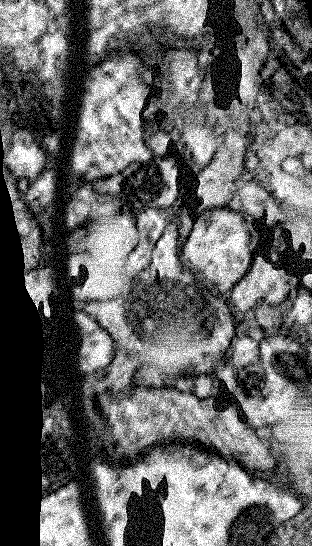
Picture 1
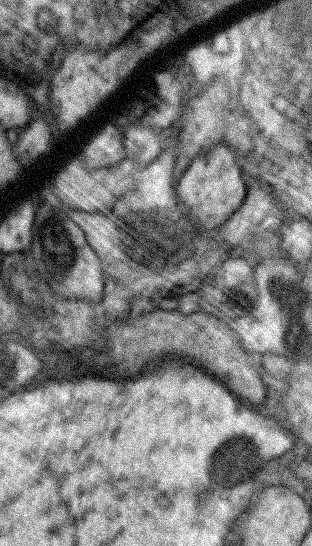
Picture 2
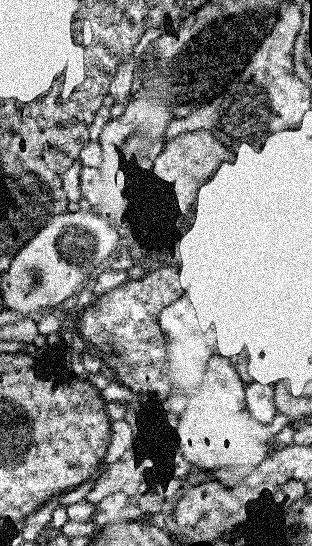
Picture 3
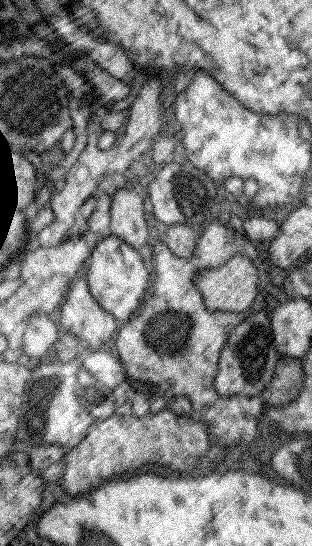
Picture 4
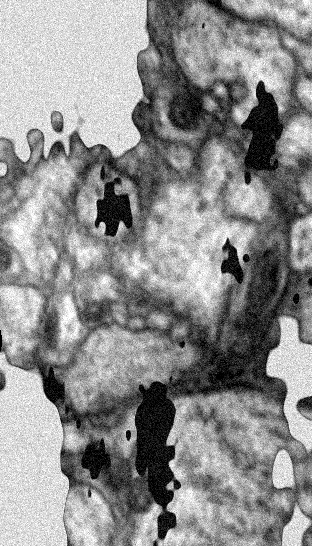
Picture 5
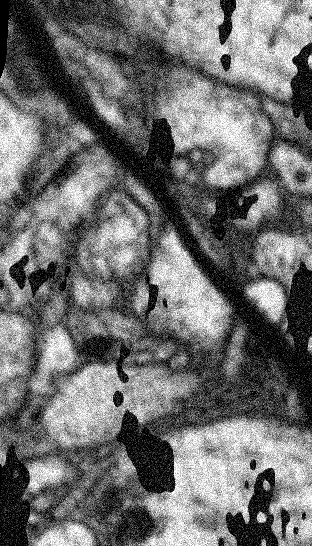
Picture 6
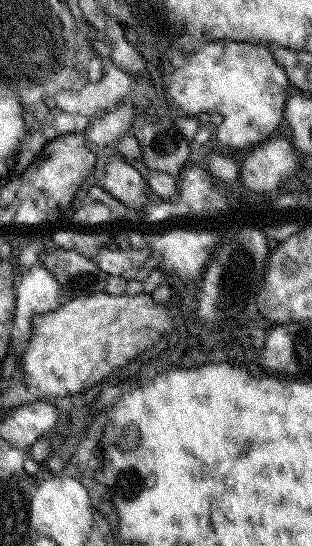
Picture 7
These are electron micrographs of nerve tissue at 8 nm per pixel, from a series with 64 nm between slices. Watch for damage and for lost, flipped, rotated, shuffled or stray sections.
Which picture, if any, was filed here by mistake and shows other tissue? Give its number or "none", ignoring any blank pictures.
3

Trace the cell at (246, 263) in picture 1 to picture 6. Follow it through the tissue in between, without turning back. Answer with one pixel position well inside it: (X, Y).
(117, 247)

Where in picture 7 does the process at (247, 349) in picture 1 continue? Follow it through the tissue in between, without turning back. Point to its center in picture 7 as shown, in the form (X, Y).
(126, 264)

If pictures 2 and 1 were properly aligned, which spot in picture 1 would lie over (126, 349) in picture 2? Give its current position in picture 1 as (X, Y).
(127, 429)

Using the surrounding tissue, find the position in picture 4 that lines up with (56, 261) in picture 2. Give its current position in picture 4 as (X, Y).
(254, 360)

